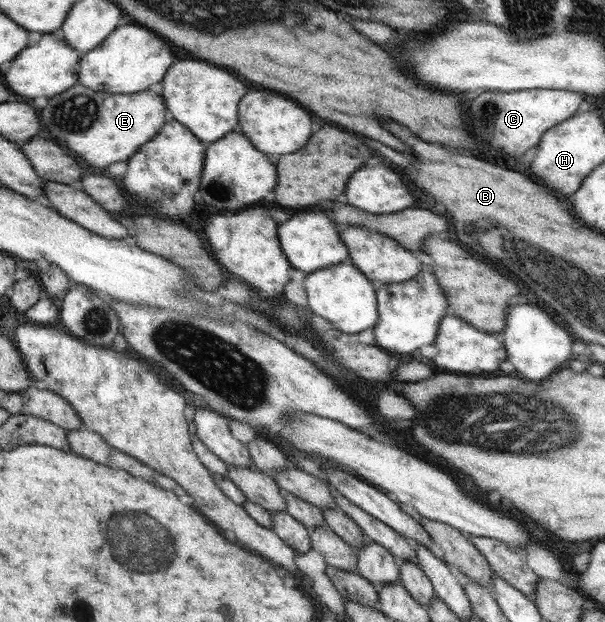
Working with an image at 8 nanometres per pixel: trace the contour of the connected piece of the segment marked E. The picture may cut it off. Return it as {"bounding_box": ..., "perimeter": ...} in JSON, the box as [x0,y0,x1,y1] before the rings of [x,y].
{"bounding_box":[40,82,169,168],"perimeter":[[[80,82],[72,88],[69,92],[65,91],[65,94],[48,97],[47,106],[40,110],[40,121],[45,125],[45,136],[93,168],[105,168],[114,162],[128,161],[169,120],[164,98],[150,90],[137,94],[109,94],[89,90]]]}

